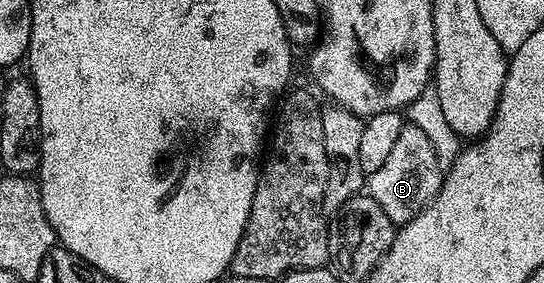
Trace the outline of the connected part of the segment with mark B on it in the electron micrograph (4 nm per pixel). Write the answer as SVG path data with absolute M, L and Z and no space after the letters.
M405 122L402 123L399 138L383 166L368 173L367 194L372 200L379 202L379 206L383 206L383 214L391 218L394 226L400 226L424 210L441 189L442 179L443 170L435 158L435 152L431 150L431 142L423 134L423 130L419 130L419 126Z

